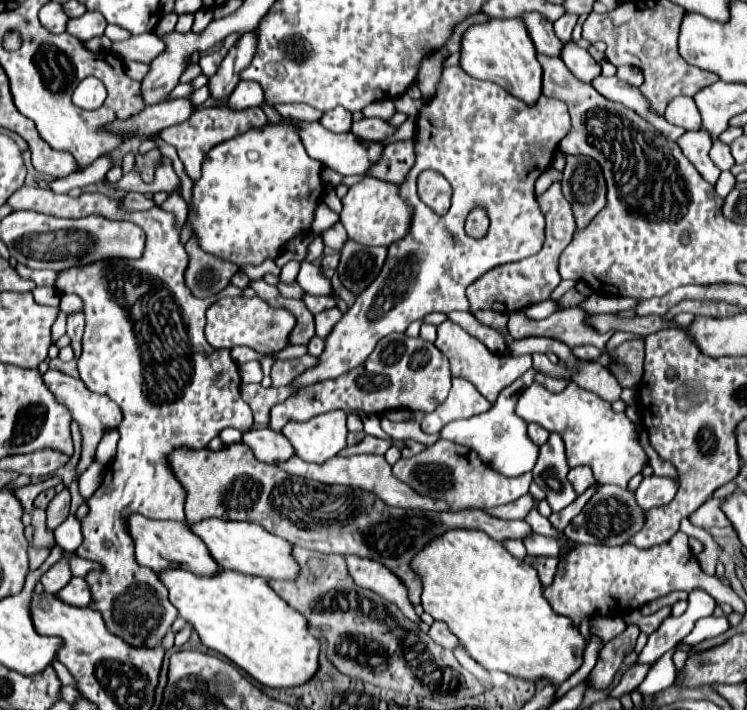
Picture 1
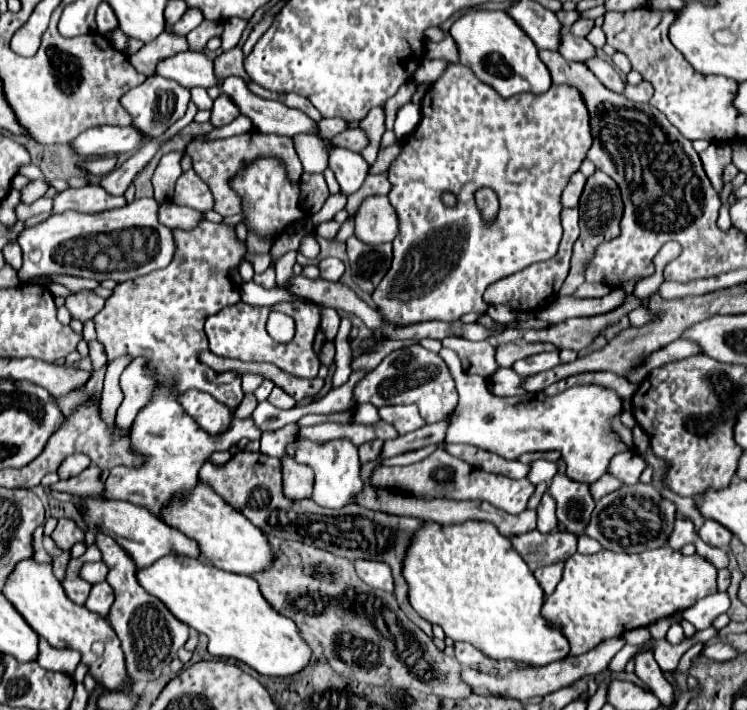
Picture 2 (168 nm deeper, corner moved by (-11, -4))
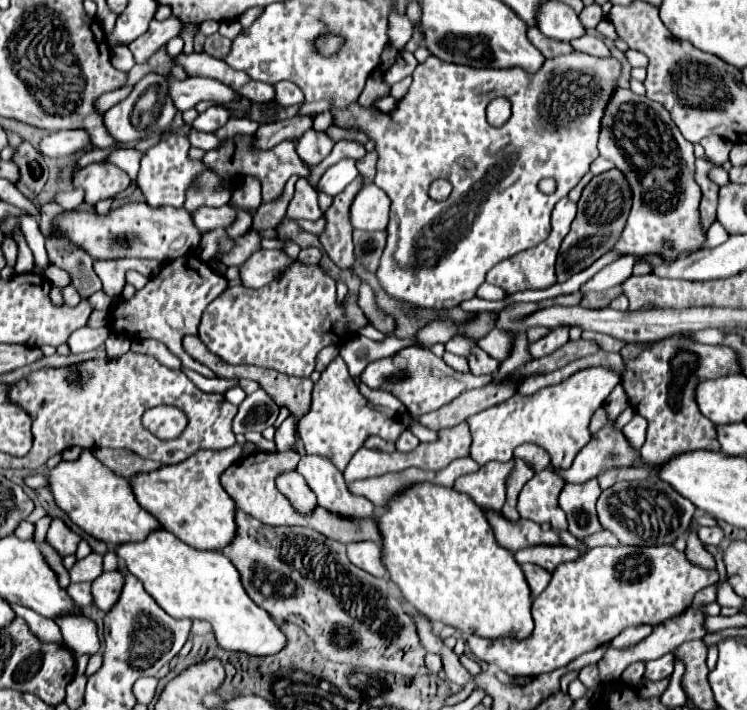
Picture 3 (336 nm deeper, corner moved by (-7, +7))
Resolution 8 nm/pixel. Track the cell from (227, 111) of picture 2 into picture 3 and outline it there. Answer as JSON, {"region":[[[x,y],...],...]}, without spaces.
{"region":[[[214,104],[214,106],[210,106],[208,110],[204,110],[202,114],[198,114],[198,118],[192,122],[192,128],[202,130],[202,132],[214,132],[216,128],[224,126],[224,124],[230,120],[232,112],[234,112],[234,110],[230,110],[230,108],[226,108],[226,106]]]}

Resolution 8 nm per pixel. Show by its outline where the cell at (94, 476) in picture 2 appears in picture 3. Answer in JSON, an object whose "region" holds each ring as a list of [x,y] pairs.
{"region":[[[96,448],[92,450],[92,454],[106,466],[112,468],[112,472],[120,478],[134,478],[140,472],[152,472],[156,468],[160,468],[160,464],[150,462],[150,460],[140,460],[140,456],[132,456],[132,452],[116,452],[116,450],[108,450],[108,448]]]}

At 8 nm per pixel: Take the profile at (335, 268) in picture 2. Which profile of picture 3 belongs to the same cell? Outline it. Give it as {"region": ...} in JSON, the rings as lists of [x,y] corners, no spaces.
{"region":[[[304,248],[298,256],[302,264],[320,264],[320,258],[322,258],[322,252],[318,248]]]}

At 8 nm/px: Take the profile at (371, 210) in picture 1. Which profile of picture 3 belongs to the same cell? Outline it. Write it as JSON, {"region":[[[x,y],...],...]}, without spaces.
{"region":[[[366,184],[354,198],[350,216],[352,216],[352,226],[358,230],[386,230],[388,226],[388,196],[376,188],[376,184]]]}

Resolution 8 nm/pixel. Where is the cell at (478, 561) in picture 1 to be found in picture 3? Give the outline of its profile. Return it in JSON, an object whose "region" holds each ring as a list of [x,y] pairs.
{"region":[[[414,484],[412,490],[402,492],[388,504],[388,510],[380,516],[380,532],[384,536],[384,566],[416,612],[482,638],[526,640],[532,636],[532,592],[526,576],[512,552],[496,542],[484,512],[470,496],[464,496],[454,488]]]}

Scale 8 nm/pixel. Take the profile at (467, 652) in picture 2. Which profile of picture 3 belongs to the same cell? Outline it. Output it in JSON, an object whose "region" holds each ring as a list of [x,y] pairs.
{"region":[[[672,544],[662,546],[600,546],[590,548],[572,562],[552,572],[548,588],[534,598],[532,640],[484,640],[468,636],[468,648],[476,658],[500,666],[506,674],[526,678],[566,666],[592,648],[610,642],[628,626],[656,626],[684,612],[698,590],[718,580],[716,570],[692,564]]]}

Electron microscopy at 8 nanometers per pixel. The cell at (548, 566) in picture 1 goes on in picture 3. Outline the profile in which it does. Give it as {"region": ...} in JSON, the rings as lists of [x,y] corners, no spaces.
{"region":[[[522,564],[522,570],[526,574],[526,580],[530,584],[530,590],[532,590],[532,596],[536,598],[538,594],[542,594],[542,590],[548,586],[550,582],[550,572],[542,566],[536,566],[536,564]]]}

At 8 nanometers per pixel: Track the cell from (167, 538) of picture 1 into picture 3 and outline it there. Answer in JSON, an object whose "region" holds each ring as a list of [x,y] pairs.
{"region":[[[84,450],[78,460],[60,462],[48,472],[48,480],[56,504],[68,512],[70,520],[106,544],[120,546],[128,542],[144,542],[150,532],[162,528],[158,520],[136,502],[130,482],[104,468],[90,450]]]}

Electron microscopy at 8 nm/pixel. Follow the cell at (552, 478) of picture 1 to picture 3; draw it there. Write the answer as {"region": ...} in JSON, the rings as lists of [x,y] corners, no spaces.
{"region":[[[596,478],[584,484],[566,484],[560,492],[560,508],[568,518],[568,532],[576,538],[600,532],[602,526],[596,516],[596,500],[600,496],[600,486]]]}

